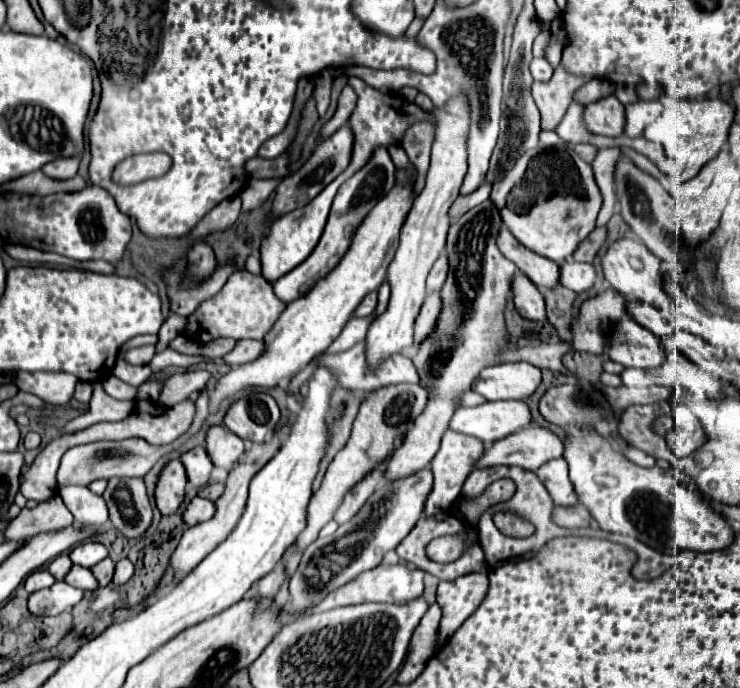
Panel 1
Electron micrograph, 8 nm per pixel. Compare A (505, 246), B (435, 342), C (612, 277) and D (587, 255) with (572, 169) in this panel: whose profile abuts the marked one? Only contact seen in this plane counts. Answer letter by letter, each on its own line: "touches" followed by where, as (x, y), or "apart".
A: touches (529, 248)
B: touches (497, 210)
C: apart
D: touches (579, 243)

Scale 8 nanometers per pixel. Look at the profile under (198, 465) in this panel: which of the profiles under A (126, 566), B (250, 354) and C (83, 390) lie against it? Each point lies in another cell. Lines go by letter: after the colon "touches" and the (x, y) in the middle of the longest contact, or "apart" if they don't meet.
A: apart
B: apart
C: apart

